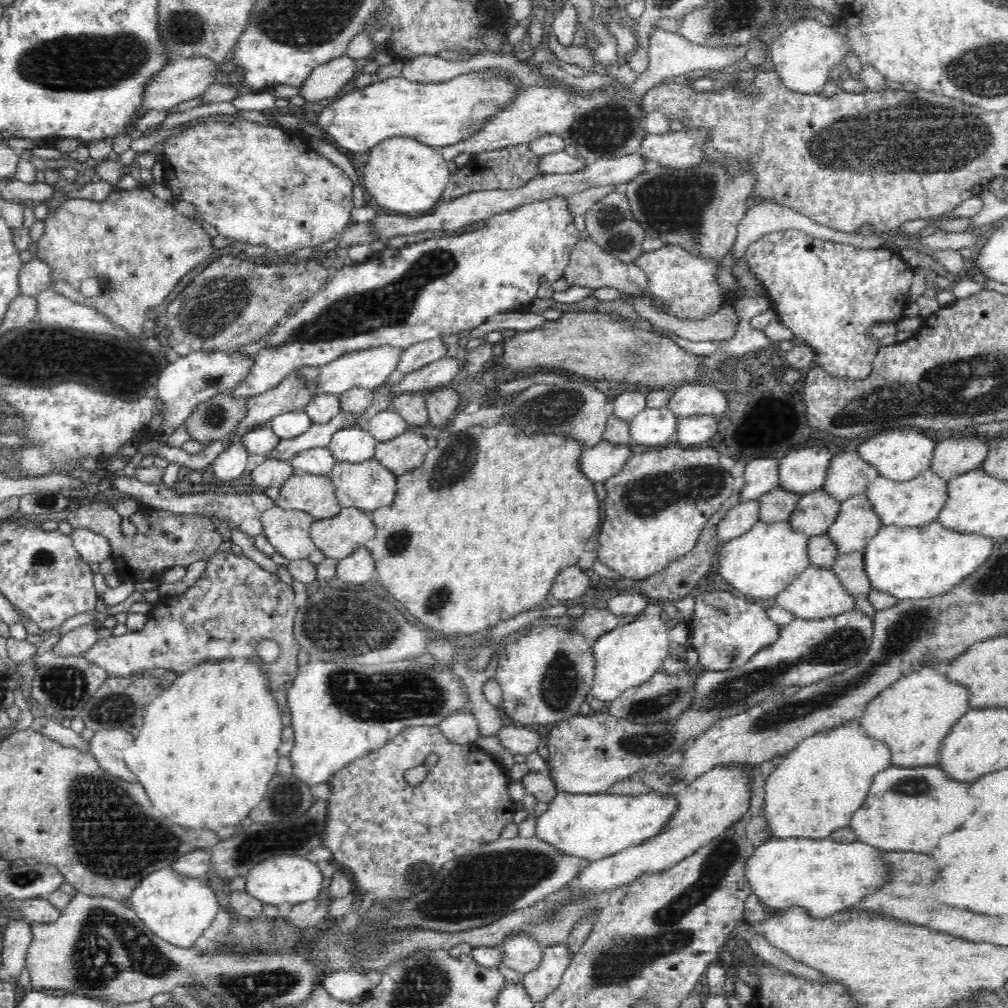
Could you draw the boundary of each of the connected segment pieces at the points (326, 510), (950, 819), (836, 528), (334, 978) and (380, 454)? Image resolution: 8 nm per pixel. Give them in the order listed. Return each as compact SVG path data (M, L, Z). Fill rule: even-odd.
M294 472L279 490L276 505L286 511L304 511L320 520L336 516L342 508L335 496L333 482L324 475Z
M938 765L921 767L889 766L873 776L866 800L850 818L850 828L858 835L858 841L877 850L906 850L930 854L944 834L962 826L962 820L974 812L974 800L970 800L970 784L960 784L946 778Z
M862 492L842 501L841 511L826 533L837 545L839 554L848 554L863 550L882 525L881 517Z
M337 971L326 975L322 985L332 998L342 1002L352 1002L352 998L365 996L380 984L383 975L380 971Z
M407 431L393 440L378 441L374 458L398 476L424 463L426 454L429 452L426 441L418 431Z

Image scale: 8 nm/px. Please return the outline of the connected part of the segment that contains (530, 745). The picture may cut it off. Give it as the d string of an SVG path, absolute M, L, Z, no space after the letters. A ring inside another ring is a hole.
M505 719L502 722L502 730L496 736L512 754L527 755L538 750L540 742L543 741L542 734L544 733L541 731L533 732L524 726L514 724L509 719Z

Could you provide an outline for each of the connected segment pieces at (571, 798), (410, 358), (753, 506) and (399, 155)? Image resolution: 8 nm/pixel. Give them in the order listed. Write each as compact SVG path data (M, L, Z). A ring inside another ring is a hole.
M558 790L547 810L537 816L535 836L556 845L561 852L584 857L591 862L656 838L676 808L678 801L674 795L663 797L655 790L638 796L608 792L597 795L571 794Z
M440 338L417 342L399 356L398 364L386 379L386 383L396 384L405 374L420 370L431 362L446 356L446 343Z
M750 500L733 506L726 512L724 518L717 522L716 534L718 540L726 542L748 532L758 522L760 500Z
M396 136L380 142L370 150L364 168L362 187L370 203L380 212L418 214L430 212L442 198L451 172L440 149L422 144L410 136Z

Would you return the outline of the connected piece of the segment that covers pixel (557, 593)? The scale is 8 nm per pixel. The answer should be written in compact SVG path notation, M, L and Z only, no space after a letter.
M577 565L565 567L554 579L550 592L558 600L573 600L593 586L594 580Z

